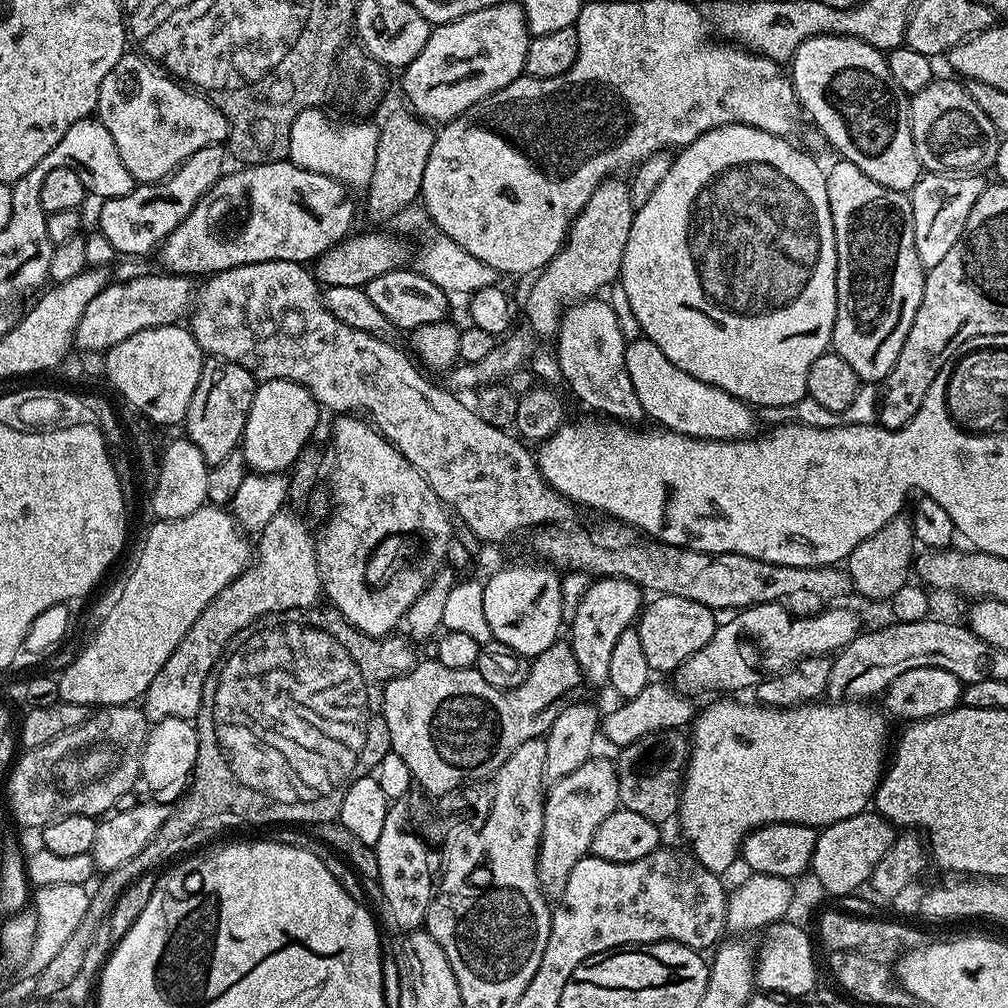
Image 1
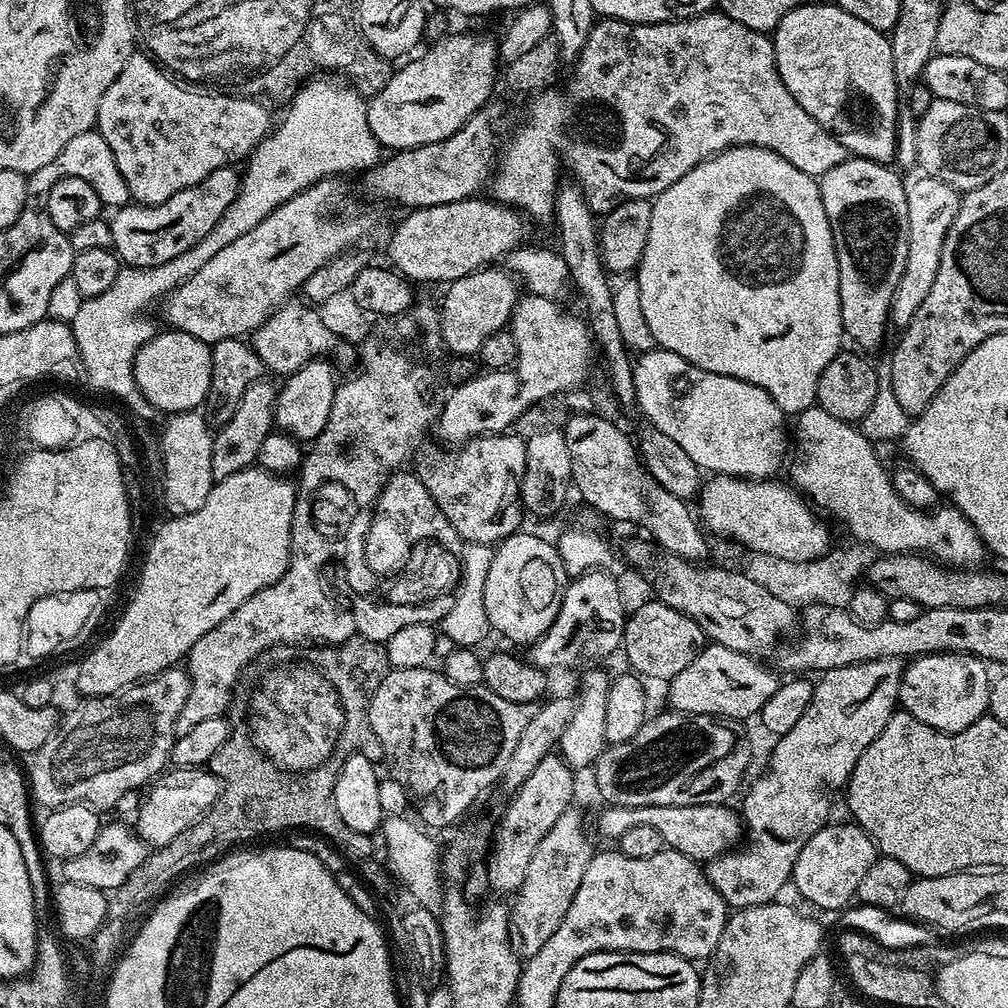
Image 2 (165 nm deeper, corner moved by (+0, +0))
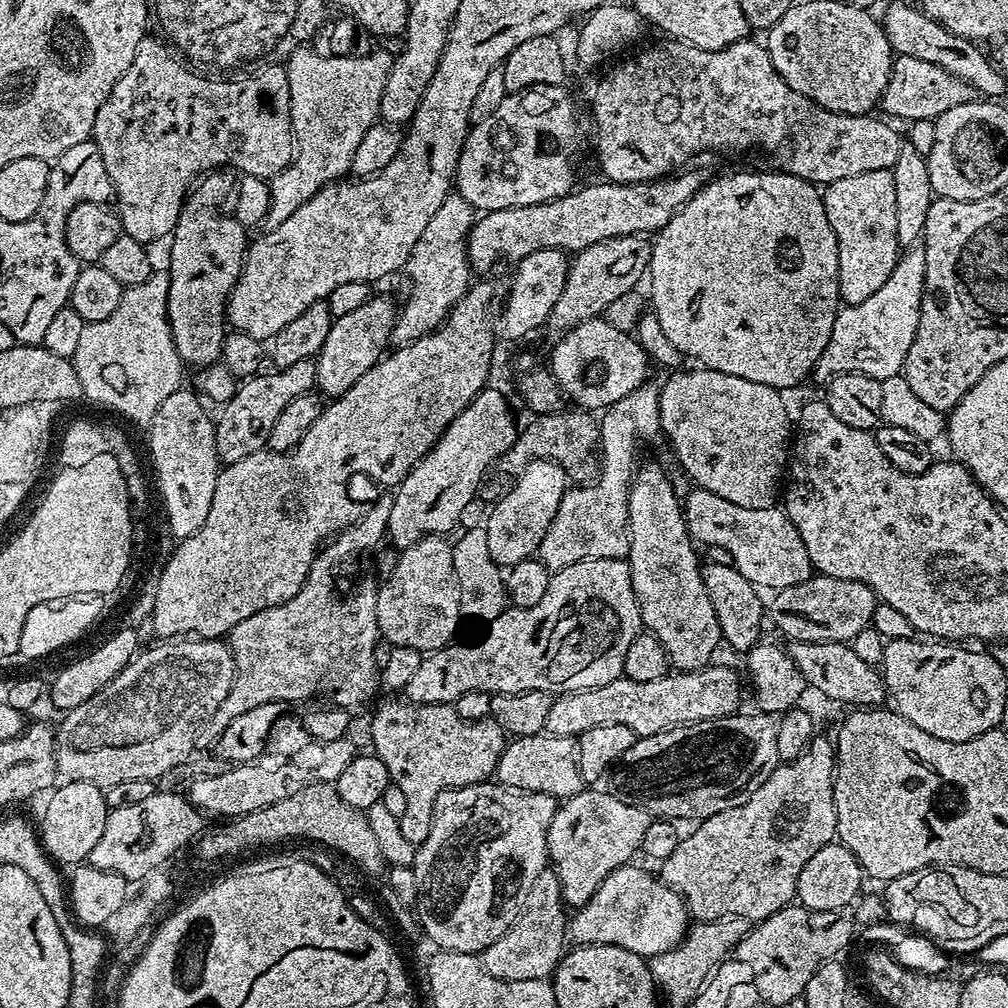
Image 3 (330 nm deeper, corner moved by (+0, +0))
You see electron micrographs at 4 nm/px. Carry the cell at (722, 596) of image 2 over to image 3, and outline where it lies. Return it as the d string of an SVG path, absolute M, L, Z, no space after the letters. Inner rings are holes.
M802 642L789 643L786 651L804 676L805 685L817 688L828 700L837 700L848 706L880 706L885 703L883 675L868 661L854 654L848 642Z

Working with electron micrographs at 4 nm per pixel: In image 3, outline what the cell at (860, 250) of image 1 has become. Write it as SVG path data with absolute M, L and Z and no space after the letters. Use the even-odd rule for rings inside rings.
M889 169L854 174L823 189L824 209L838 242L838 286L844 304L864 302L894 270L898 259L894 178Z

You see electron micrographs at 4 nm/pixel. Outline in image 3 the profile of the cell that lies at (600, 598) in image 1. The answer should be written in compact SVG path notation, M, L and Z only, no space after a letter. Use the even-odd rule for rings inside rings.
M541 734L509 739L498 758L494 776L507 788L521 788L557 798L577 796L586 784L576 765L576 746L572 736Z

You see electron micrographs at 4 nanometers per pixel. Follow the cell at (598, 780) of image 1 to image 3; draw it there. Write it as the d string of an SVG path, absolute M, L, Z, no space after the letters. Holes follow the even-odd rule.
M545 870L534 878L524 906L514 923L490 946L479 953L484 972L499 980L526 982L527 980L548 980L560 964L560 957L566 951L566 905L560 893L560 883L555 872Z

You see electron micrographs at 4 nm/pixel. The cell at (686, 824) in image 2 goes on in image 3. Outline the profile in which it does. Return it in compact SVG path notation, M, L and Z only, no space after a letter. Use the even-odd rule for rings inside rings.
M581 790L577 796L567 797L557 807L550 826L548 827L548 859L551 871L555 872L560 883L560 893L565 905L577 909L598 890L598 886L614 869L622 867L633 859L632 855L640 852L642 834L646 832L646 826L652 824L654 816L644 808L634 805L626 805L614 798L605 790L588 792Z

